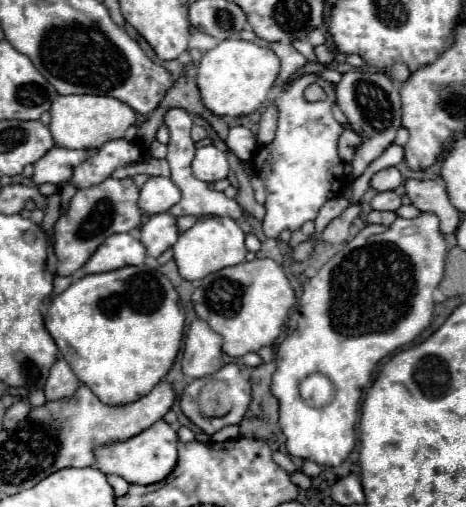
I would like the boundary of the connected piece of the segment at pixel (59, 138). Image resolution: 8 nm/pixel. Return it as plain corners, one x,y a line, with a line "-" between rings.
57,96
51,106
51,136
57,146
63,148
83,148
91,150
103,146
109,140
125,136
125,130
135,124
135,112
125,102
111,96

